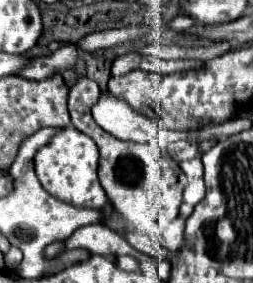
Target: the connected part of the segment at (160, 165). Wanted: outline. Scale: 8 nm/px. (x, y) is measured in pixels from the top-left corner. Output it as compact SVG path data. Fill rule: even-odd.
M79 77L71 87L69 87L69 97L67 97L67 105L69 105L69 115L71 115L71 121L73 121L73 127L77 127L81 133L89 135L97 147L99 147L99 181L101 181L101 187L105 189L107 197L111 199L113 207L119 211L119 215L129 221L133 227L139 227L139 229L145 229L147 237L159 245L163 245L165 249L169 251L177 251L179 247L183 247L183 229L185 229L185 221L181 219L179 215L179 205L181 205L181 193L183 193L183 187L187 183L185 175L181 173L179 165L165 155L161 155L161 151L155 151L151 149L149 145L139 145L139 143L125 143L125 141L117 141L115 137L107 135L103 129L99 129L99 125L93 121L91 117L91 105L99 99L99 85L87 77Z

